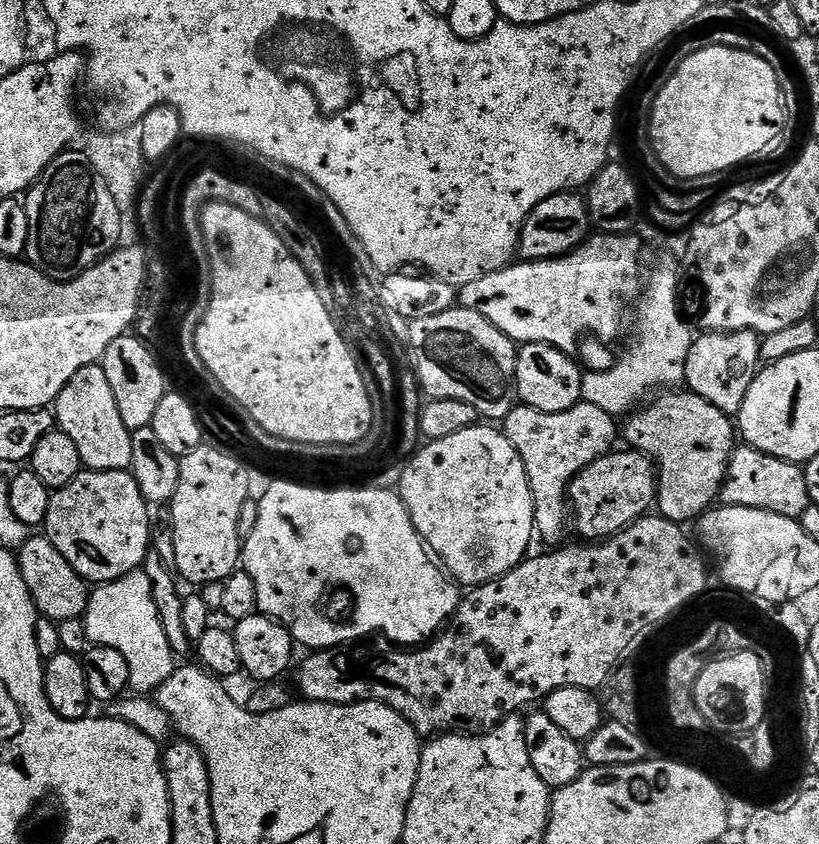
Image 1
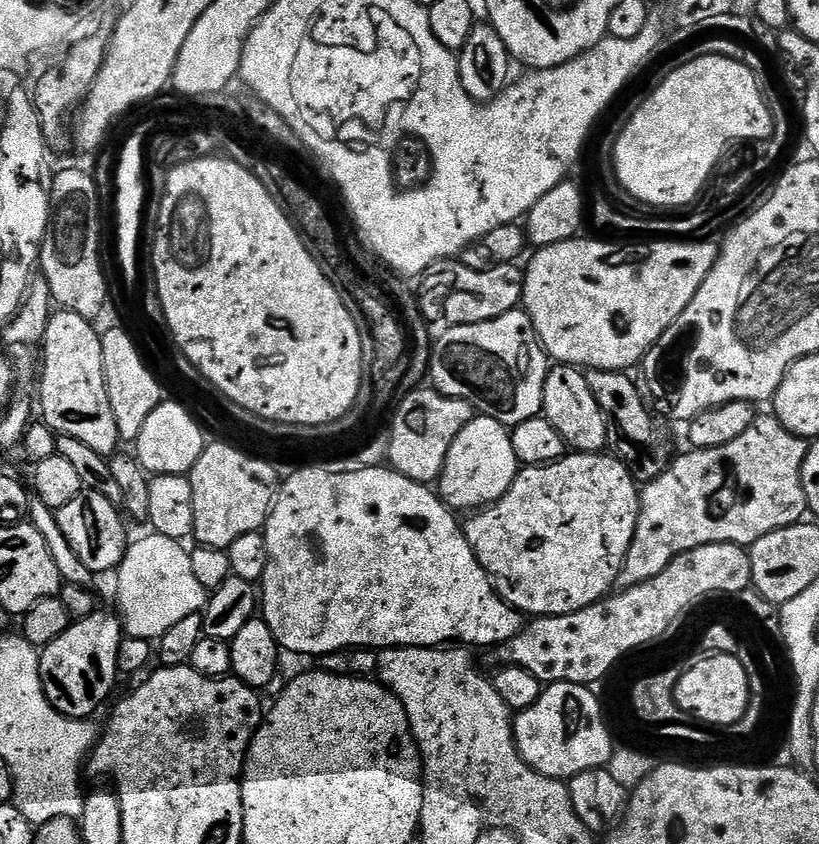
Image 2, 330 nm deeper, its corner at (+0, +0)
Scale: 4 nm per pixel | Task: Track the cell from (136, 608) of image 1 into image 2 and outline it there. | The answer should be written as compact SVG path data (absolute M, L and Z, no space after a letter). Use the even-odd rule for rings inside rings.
M147 535L129 543L114 577L123 631L128 636L156 642L162 634L166 634L166 630L170 630L170 626L182 622L182 618L190 618L190 614L195 612L203 613L210 592L202 586L202 582L198 582L198 578L194 578L190 551L181 541Z

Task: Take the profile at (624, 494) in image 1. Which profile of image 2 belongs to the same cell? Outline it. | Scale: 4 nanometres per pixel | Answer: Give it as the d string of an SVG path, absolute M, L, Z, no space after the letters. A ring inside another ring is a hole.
M573 451L571 454L565 454L560 460L555 460L552 464L534 464L521 467L510 486L510 490L506 490L506 494L502 498L498 498L498 502L488 505L487 508L473 511L463 521L462 527L464 536L470 542L478 562L492 577L496 586L496 593L509 606L528 618L561 616L562 614L574 614L586 606L597 604L598 601L604 599L617 587L620 571L626 562L626 554L630 550L630 542L634 538L639 513L640 488L638 487L638 481L633 478L631 470L623 460L612 454Z

